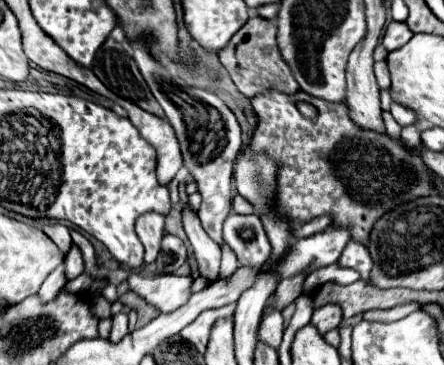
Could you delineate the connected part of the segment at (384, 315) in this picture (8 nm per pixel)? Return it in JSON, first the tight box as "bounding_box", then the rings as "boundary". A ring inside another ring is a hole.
{"bounding_box":[364,302,418,322],"boundary":[[[416,302],[414,304],[400,304],[400,306],[394,306],[394,308],[388,308],[388,310],[368,310],[364,314],[364,320],[374,320],[374,322],[394,322],[394,320],[400,320],[404,316],[408,316],[410,312],[414,312],[418,306]]]}

